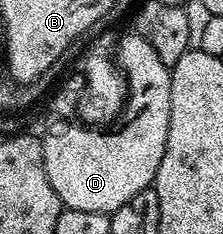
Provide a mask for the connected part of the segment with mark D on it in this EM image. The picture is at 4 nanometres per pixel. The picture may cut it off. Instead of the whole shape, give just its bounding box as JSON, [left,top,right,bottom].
[42,36,172,214]

